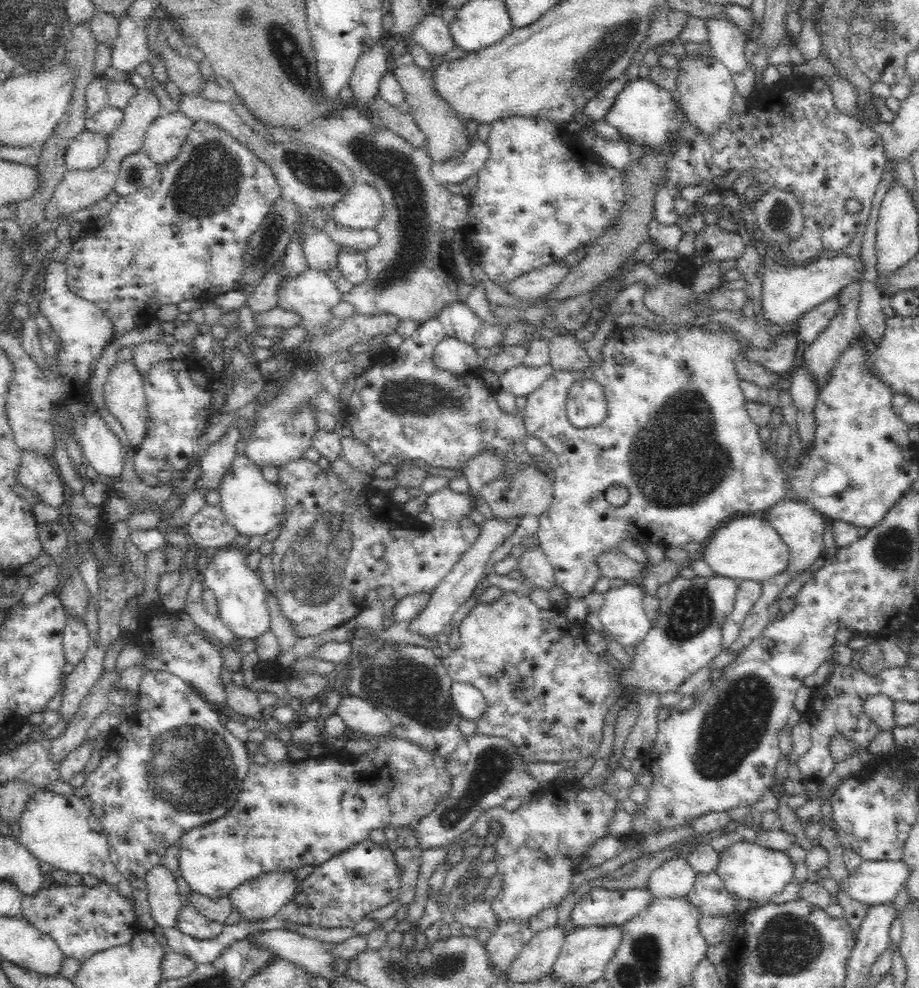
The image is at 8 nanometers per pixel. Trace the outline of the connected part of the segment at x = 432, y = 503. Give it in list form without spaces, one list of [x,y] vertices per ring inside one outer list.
[[[448,486],[427,495],[424,505],[424,512],[430,513],[436,520],[446,521],[462,520],[463,518],[468,517],[470,509],[472,509],[472,506],[470,505],[470,496],[467,493],[456,493]]]

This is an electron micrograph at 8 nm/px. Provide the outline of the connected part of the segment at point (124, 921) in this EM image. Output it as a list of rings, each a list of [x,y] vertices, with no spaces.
[[[52,880],[36,894],[25,895],[21,916],[57,943],[64,957],[81,963],[96,952],[129,944],[141,929],[136,923],[134,905],[130,905],[116,888],[102,882],[93,888],[84,884],[60,885]]]

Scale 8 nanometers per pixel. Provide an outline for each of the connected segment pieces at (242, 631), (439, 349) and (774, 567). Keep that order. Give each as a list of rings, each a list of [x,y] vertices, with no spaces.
[[[232,546],[219,548],[209,553],[206,569],[202,572],[202,584],[204,585],[204,588],[210,589],[216,597],[220,620],[228,629],[230,629],[230,631],[232,631],[234,636],[241,639],[256,638],[256,636],[260,636],[260,634],[270,631],[270,616],[266,600],[267,590],[263,586],[256,571],[250,569],[248,566],[247,556],[248,550],[244,548]]]
[[[443,336],[434,350],[434,361],[438,367],[454,375],[466,375],[478,370],[482,360],[474,344],[470,345],[458,338]]]
[[[759,514],[734,516],[713,531],[699,554],[715,574],[739,581],[766,583],[787,570],[790,551],[776,529]]]

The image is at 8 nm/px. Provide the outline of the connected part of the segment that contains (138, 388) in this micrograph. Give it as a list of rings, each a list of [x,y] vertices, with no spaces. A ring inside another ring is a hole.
[[[134,360],[120,361],[104,386],[108,412],[123,426],[132,447],[139,446],[146,432],[148,404],[143,380]]]

